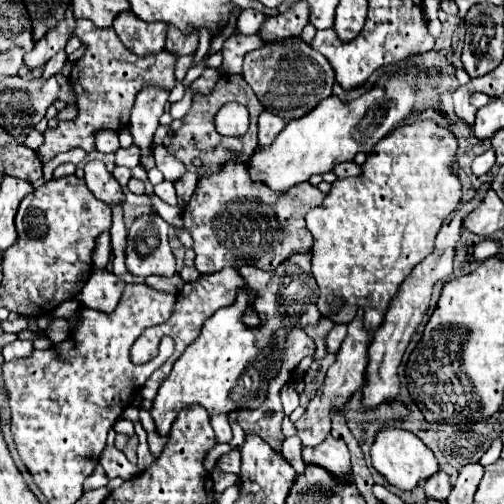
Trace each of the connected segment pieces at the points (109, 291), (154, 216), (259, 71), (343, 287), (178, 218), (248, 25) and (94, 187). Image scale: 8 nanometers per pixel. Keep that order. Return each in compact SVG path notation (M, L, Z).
M94 269L88 283L78 295L84 307L96 307L98 311L112 311L124 291L124 281L108 269Z
M144 213L132 221L126 239L126 267L130 273L148 277L176 273L176 259L168 245L170 225L158 213Z
M300 37L276 39L262 45L256 51L246 53L242 77L258 95L260 103L266 109L272 109L272 113L264 111L258 119L258 139L262 147L272 145L276 135L284 129L284 123L298 119L300 115L306 115L308 109L312 109L318 101L332 95L332 83L334 83L334 71L328 59L318 51L314 51L310 45L306 45Z
M432 119L400 125L376 143L364 161L360 175L336 179L322 205L308 211L306 223L314 237L312 275L320 287L316 305L324 317L330 317L334 323L350 323L358 307L362 307L364 327L374 331L380 325L392 295L396 295L400 283L410 275L412 267L416 267L416 263L432 251L434 237L440 231L442 221L462 201L462 185L458 175L452 171L456 153L458 137L452 129L442 127Z
M154 193L150 195L150 199L152 199L152 205L156 207L156 211L170 223L170 225L178 225L178 227L182 227L182 209L178 209L178 207L170 207L170 205L166 205L164 201L160 201Z
M244 9L238 17L236 23L236 31L240 31L242 35L254 35L260 29L260 23L264 21L264 15L256 9Z
M88 161L84 167L86 173L86 185L88 189L102 199L104 203L122 203L124 195L122 195L122 187L118 185L118 181L108 173L106 165L102 161Z

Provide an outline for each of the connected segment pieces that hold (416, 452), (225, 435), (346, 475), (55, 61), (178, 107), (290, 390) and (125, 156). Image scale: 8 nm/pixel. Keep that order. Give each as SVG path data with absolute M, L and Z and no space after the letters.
M384 423L378 429L372 449L370 449L370 457L372 457L372 465L388 479L388 483L392 483L404 491L414 489L424 479L428 479L430 475L434 475L438 471L438 461L436 461L434 453L412 431L398 429L390 423Z
M212 415L210 417L210 423L216 431L216 441L218 443L230 443L232 439L232 429L230 429L230 423L228 423L228 417L226 415Z
M328 435L324 443L316 447L302 447L302 457L304 457L304 463L322 465L328 471L332 471L334 477L338 479L350 479L352 475L348 447L344 441L338 441L332 435Z
M58 51L58 53L56 53L56 55L46 63L46 67L44 67L44 75L42 75L42 77L50 77L50 75L60 73L62 67L66 65L66 61L68 61L66 51Z
M190 85L185 88L185 94L183 98L173 104L170 108L170 115L172 119L181 120L190 110L192 105L192 94L190 92Z
M290 381L282 387L280 392L283 410L288 417L297 407L299 407L300 398L294 386L294 382Z
M132 145L128 149L118 149L116 151L116 165L124 165L128 169L140 165L140 149L136 145Z

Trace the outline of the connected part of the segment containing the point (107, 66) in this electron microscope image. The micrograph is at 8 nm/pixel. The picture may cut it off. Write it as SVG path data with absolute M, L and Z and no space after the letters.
M76 19L74 33L80 37L80 41L88 47L80 61L74 63L70 73L70 85L78 95L78 115L72 121L58 123L56 129L44 131L44 143L36 149L36 155L40 163L52 161L58 153L68 151L72 147L82 147L84 151L94 151L94 139L96 133L102 129L124 129L130 119L132 101L136 97L136 91L144 83L156 83L158 87L174 87L174 67L176 67L176 55L170 51L160 51L156 55L132 55L112 27L98 29L90 19Z

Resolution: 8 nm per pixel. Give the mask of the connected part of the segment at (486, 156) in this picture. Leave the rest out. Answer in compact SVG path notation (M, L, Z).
M488 149L484 151L482 155L478 155L472 163L472 173L474 175L486 175L490 171L494 171L494 165L496 165L496 159L494 159L494 151Z

